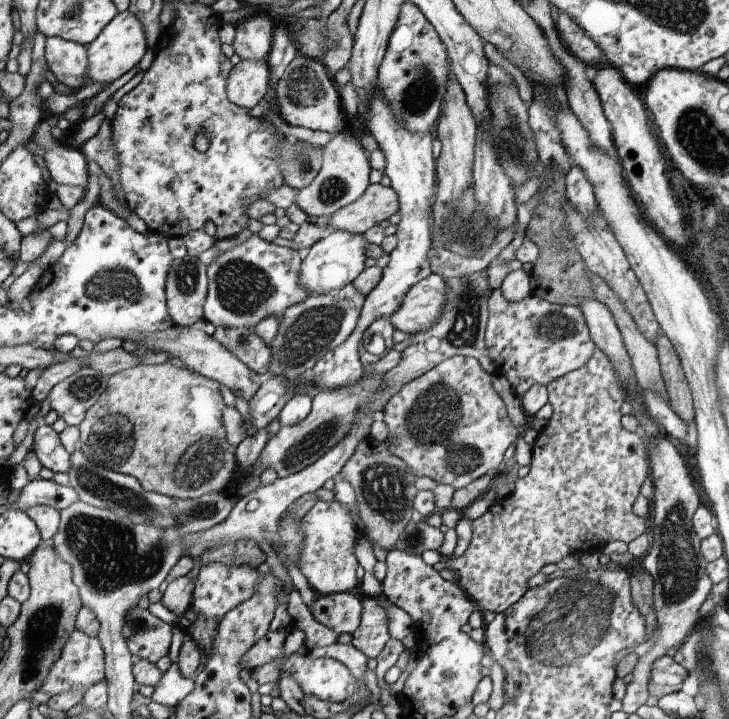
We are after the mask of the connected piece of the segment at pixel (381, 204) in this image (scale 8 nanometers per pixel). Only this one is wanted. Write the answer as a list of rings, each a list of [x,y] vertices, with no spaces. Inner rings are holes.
[[[369,184],[366,191],[351,204],[336,210],[327,218],[329,229],[361,233],[379,225],[399,210],[396,192],[382,184]]]

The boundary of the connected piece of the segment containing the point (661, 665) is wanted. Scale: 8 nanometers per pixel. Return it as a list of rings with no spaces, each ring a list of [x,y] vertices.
[[[666,654],[653,663],[648,682],[650,695],[660,699],[662,696],[676,693],[681,690],[688,676],[689,672]]]

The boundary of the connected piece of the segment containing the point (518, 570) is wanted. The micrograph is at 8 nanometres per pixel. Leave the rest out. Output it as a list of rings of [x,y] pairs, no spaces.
[[[597,348],[593,353],[592,358],[588,360],[587,364],[580,369],[570,372],[569,375],[562,376],[561,379],[553,380],[553,383],[547,385],[547,394],[549,403],[554,409],[554,413],[548,422],[548,425],[543,428],[538,434],[536,441],[532,444],[531,450],[531,466],[528,476],[516,480],[514,484],[514,491],[504,498],[496,499],[490,506],[489,510],[480,516],[480,518],[473,521],[473,536],[468,548],[460,557],[450,557],[444,562],[437,562],[434,568],[438,568],[438,572],[445,569],[450,569],[456,573],[457,582],[464,588],[469,596],[474,598],[475,603],[482,612],[493,611],[495,613],[502,613],[515,603],[527,592],[527,582],[535,576],[541,568],[548,564],[557,564],[559,561],[569,555],[580,553],[601,553],[602,548],[607,544],[615,541],[624,542],[628,545],[630,542],[636,540],[640,534],[646,532],[646,520],[634,514],[634,500],[640,492],[642,482],[648,476],[648,448],[646,448],[646,439],[640,431],[628,432],[622,428],[620,424],[620,408],[624,404],[624,400],[628,398],[628,392],[625,382],[621,380],[621,376],[617,374],[618,370],[615,368],[613,361],[610,361],[606,352]]]

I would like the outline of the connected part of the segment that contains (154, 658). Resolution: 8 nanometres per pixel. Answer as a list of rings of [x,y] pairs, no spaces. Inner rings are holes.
[[[134,608],[124,628],[129,652],[134,659],[158,663],[169,654],[172,626],[153,616],[148,609]]]

